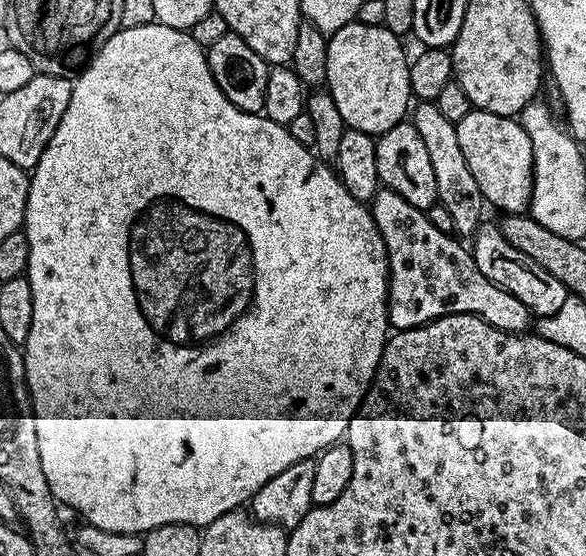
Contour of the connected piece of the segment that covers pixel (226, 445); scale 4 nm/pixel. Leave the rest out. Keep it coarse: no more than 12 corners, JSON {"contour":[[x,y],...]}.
{"contour":[[121,27],[28,180],[38,457],[205,528],[348,434],[367,202]]}

